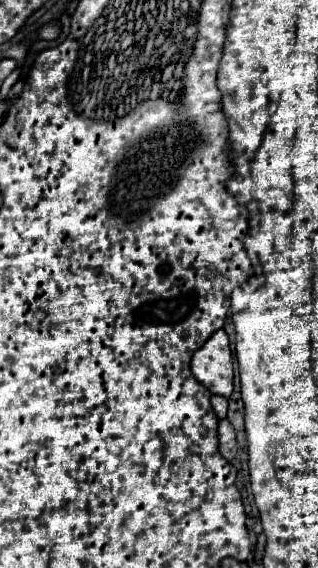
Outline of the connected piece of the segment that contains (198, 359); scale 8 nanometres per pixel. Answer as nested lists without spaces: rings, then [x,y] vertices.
[[[220,329],[216,331],[204,347],[200,347],[192,357],[192,373],[194,377],[214,395],[230,397],[234,367],[232,367],[232,351],[228,335]]]

